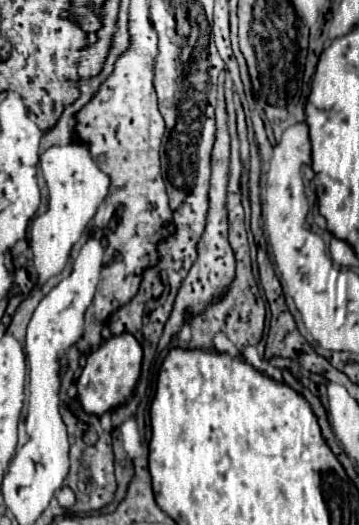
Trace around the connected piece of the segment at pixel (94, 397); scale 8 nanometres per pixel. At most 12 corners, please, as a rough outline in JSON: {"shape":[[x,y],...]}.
{"shape":[[130,333],[88,353],[76,379],[92,415],[136,387],[142,347]]}

